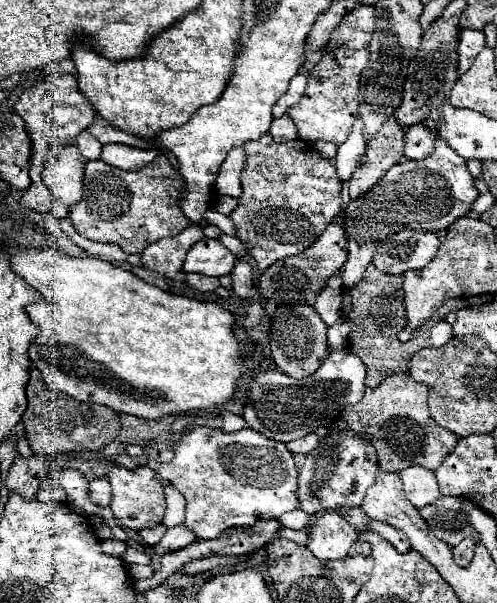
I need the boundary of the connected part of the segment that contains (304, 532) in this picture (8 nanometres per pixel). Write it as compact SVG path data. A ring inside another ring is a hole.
M311 516L305 528L301 528L301 530L281 528L281 530L277 532L277 536L279 536L279 538L287 538L287 540L291 540L291 542L295 542L295 544L307 546L307 544L309 544L309 534L311 534L311 528L313 528L315 524L317 524L317 516Z

